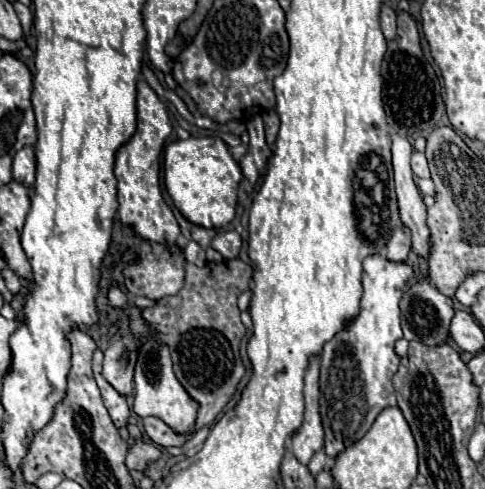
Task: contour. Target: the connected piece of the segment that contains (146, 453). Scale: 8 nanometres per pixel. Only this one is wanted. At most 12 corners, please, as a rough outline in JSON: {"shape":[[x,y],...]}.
{"shape":[[137,441],[127,453],[129,469],[143,471],[161,457],[153,443]]}

